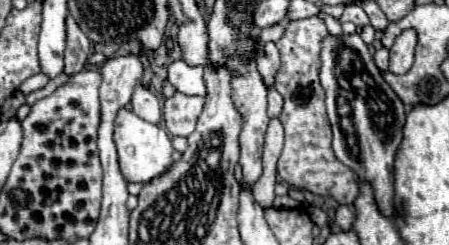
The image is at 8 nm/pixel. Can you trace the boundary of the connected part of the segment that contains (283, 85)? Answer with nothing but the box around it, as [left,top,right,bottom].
[274,16,358,204]

